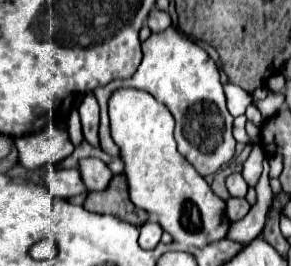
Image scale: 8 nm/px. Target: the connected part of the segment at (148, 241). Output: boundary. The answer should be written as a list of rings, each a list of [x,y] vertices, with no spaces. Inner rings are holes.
[[[146,221],[140,227],[140,247],[142,249],[152,249],[160,243],[160,235],[162,235],[162,227],[154,221]]]

